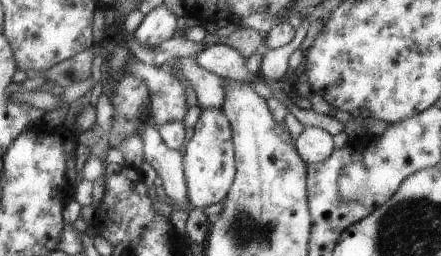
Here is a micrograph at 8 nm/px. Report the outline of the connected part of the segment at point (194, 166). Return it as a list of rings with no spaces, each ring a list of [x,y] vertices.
[[[203,109],[196,122],[195,134],[185,146],[183,158],[184,176],[188,189],[188,200],[195,207],[203,209],[223,201],[236,176],[233,134],[230,123],[221,109]]]

